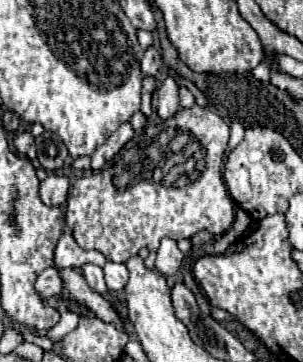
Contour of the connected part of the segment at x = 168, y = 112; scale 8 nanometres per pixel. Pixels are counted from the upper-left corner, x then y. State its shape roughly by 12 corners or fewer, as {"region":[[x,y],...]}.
{"region":[[167,78],[157,90],[157,116],[171,118],[179,110],[177,84]]}

